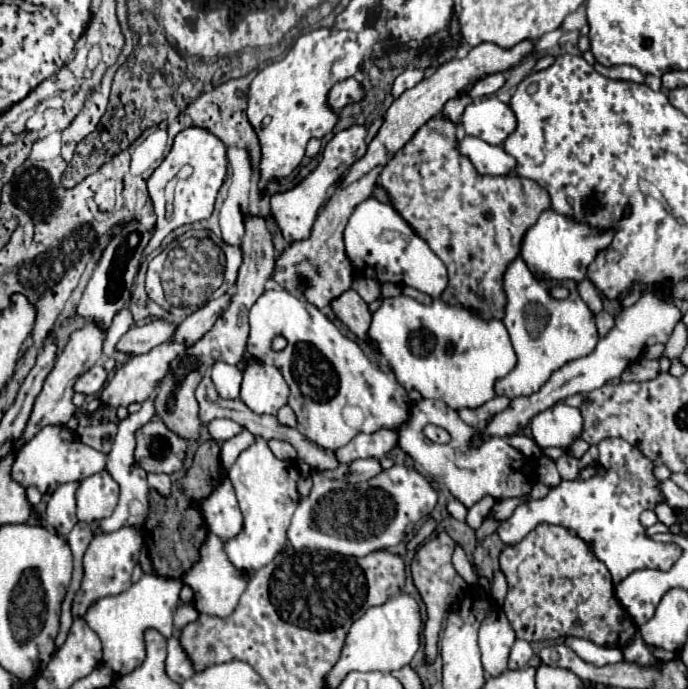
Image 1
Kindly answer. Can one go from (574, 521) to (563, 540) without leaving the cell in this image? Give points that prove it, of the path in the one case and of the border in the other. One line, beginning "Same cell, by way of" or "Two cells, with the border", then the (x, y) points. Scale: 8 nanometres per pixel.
Two cells, with the border (524, 538), (538, 524), (546, 523), (563, 526), (578, 536), (578, 538), (581, 538), (598, 560)

